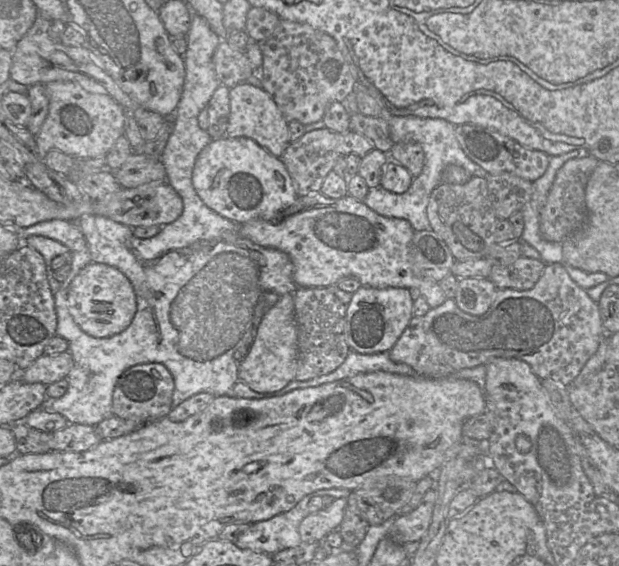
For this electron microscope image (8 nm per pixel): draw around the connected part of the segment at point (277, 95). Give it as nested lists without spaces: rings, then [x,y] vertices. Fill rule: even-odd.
[[[280,19],[273,34],[261,44],[262,88],[271,95],[287,122],[309,125],[323,119],[326,108],[357,91],[355,66],[345,58],[336,40],[307,23]]]

